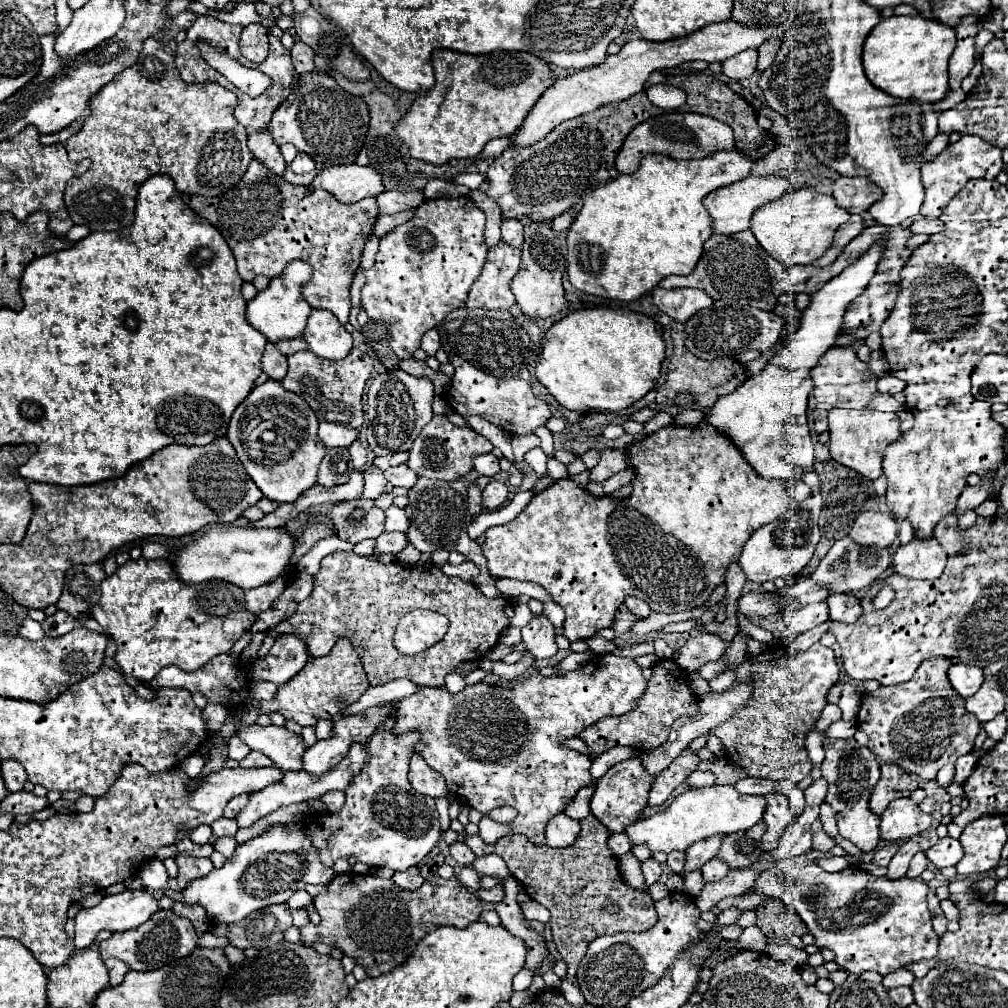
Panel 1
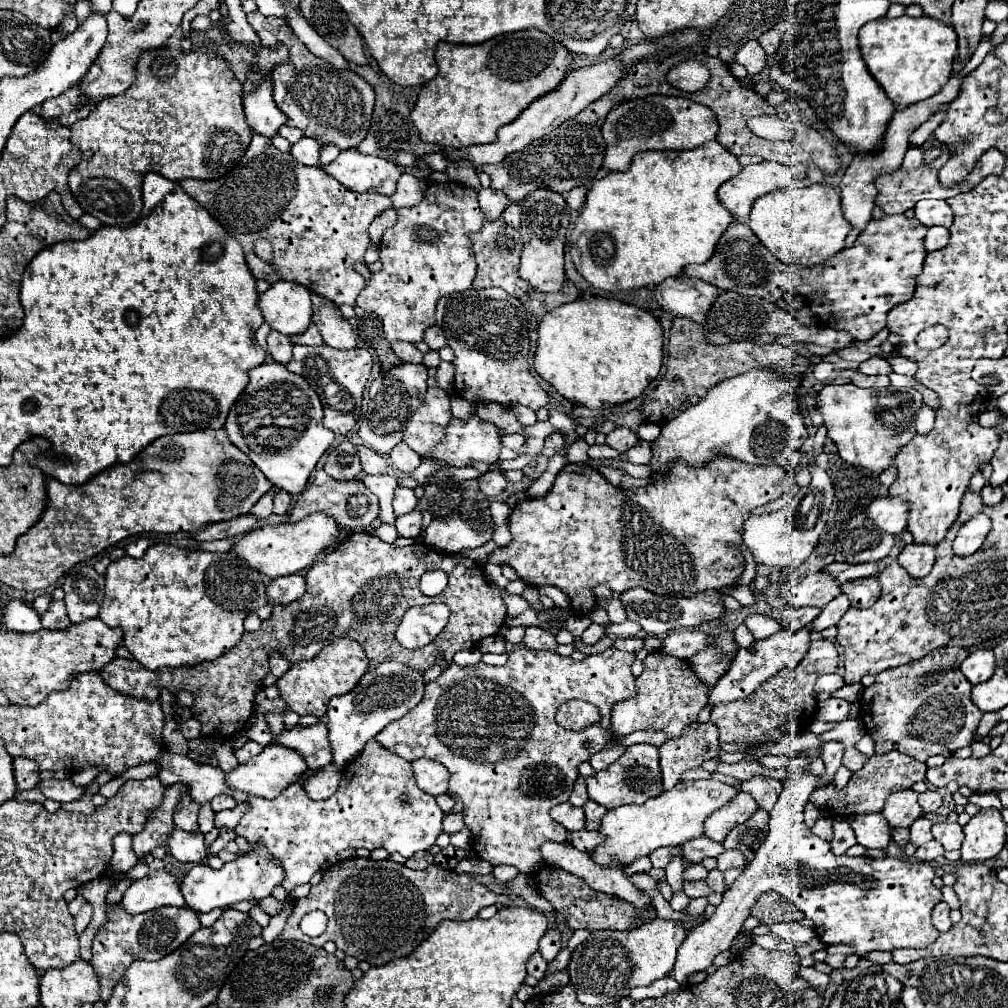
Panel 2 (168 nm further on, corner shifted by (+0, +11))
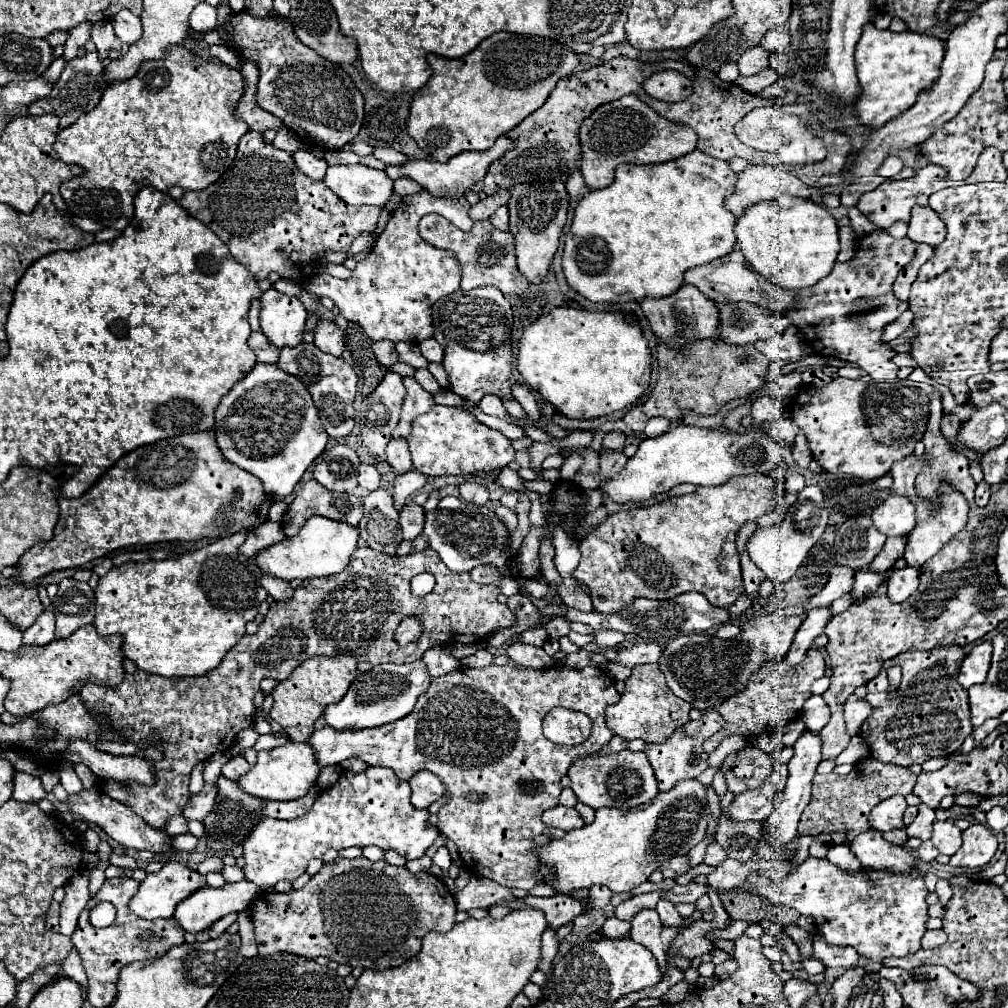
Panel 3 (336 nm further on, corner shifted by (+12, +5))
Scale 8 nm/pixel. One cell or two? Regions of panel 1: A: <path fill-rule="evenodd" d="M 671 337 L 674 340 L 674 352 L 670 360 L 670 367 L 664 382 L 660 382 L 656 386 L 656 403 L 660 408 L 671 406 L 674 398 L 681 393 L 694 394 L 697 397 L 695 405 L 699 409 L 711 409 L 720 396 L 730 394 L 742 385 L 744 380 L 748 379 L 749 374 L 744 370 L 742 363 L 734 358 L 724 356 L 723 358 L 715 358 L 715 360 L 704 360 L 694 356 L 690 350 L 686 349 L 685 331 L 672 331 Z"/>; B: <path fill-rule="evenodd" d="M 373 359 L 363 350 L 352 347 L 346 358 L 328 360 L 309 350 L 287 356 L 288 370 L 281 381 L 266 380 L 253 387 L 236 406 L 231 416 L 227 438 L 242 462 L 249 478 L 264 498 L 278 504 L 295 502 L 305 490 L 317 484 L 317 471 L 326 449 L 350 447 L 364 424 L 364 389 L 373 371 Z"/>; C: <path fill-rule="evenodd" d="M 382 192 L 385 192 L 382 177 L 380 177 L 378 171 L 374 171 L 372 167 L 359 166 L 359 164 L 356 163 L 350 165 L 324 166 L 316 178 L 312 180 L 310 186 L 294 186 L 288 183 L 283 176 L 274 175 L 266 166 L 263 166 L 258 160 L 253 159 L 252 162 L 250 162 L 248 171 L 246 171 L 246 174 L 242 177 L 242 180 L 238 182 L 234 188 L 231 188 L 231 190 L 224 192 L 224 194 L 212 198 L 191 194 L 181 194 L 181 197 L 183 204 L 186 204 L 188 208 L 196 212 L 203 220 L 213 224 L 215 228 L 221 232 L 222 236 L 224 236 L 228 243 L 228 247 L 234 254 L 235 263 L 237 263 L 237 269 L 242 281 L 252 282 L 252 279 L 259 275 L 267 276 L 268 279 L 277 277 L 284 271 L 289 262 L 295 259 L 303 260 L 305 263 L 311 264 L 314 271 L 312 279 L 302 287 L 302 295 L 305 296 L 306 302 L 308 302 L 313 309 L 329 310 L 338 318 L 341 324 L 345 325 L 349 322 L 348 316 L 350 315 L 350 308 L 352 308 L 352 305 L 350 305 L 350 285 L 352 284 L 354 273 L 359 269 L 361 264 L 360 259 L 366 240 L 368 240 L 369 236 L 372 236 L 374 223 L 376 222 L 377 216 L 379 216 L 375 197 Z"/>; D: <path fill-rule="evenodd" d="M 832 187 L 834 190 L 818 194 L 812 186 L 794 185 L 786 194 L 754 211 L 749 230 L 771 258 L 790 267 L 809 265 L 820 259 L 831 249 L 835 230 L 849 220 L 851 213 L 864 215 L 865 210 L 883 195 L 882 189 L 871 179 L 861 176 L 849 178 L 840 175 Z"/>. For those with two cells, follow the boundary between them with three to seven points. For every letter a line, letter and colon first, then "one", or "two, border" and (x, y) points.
A: one
B: two, border (281, 381), (281, 385), (296, 393), (316, 416), (318, 423), (316, 433), (326, 448)
C: two, border (311, 184), (313, 187), (325, 189), (343, 203), (353, 203), (368, 196), (374, 197)
D: two, border (830, 192), (839, 205), (851, 212)

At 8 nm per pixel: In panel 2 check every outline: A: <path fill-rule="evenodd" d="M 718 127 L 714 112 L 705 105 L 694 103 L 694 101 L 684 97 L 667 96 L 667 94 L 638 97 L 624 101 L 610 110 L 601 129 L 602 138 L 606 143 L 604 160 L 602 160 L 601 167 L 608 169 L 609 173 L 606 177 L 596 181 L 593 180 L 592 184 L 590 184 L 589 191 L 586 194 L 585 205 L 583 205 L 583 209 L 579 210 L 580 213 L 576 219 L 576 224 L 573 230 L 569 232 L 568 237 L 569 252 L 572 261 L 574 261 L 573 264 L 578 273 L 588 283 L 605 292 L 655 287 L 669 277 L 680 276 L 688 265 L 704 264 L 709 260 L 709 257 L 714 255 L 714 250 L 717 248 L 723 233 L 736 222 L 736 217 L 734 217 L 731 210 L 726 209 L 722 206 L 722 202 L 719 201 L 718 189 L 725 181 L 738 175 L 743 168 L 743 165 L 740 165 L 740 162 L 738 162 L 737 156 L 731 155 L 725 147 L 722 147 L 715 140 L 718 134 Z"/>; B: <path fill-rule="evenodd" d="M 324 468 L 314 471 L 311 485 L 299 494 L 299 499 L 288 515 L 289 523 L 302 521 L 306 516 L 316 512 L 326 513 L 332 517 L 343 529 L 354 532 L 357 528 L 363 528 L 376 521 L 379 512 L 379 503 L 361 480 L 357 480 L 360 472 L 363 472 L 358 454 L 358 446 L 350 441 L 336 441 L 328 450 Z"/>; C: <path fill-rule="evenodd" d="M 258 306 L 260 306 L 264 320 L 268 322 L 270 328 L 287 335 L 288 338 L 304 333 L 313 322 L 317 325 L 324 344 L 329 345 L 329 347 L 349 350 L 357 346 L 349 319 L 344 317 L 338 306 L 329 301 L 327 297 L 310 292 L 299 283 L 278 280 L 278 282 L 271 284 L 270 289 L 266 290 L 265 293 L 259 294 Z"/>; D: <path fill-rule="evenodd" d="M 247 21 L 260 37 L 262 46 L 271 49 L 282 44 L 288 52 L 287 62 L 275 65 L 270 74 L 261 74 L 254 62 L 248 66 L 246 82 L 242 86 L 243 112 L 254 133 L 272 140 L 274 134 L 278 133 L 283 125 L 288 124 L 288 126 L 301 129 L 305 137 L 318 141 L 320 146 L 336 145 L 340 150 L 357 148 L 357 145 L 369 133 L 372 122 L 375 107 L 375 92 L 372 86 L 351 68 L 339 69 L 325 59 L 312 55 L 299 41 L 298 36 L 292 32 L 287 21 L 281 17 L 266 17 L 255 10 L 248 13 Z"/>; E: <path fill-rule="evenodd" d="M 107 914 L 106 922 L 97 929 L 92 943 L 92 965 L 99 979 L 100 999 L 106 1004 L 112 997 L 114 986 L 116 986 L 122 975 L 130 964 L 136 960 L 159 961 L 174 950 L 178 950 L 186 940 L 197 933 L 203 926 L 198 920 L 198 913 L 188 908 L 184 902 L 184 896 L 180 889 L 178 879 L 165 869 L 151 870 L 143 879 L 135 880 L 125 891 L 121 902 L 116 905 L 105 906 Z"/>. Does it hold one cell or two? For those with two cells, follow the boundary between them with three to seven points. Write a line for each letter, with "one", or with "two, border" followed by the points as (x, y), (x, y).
A: two, border (714, 140), (686, 150), (644, 150), (630, 160), (626, 170), (609, 172)
B: two, border (322, 470), (325, 470), (338, 480), (355, 479)
C: two, border (311, 292), (311, 307), (311, 321)
D: two, border (270, 74), (272, 98), (285, 114), (287, 123)
E: two, border (121, 901), (123, 908), (131, 914), (138, 914), (166, 905), (186, 906), (188, 908)

